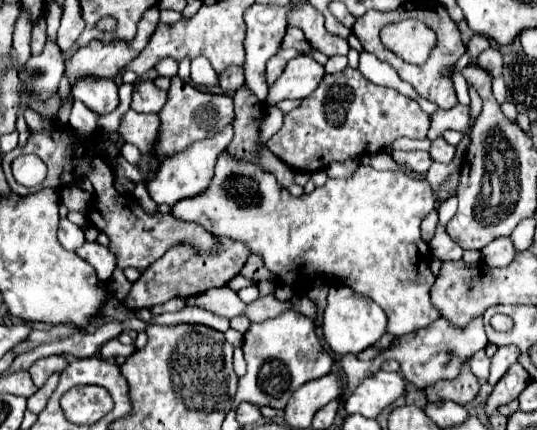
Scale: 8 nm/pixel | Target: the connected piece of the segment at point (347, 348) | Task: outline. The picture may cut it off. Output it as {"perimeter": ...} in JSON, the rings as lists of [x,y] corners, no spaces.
{"perimeter":[[[331,286],[327,296],[327,308],[323,314],[323,338],[327,344],[337,352],[339,356],[345,354],[359,354],[367,350],[369,346],[377,344],[381,336],[387,332],[387,316],[383,308],[371,298],[363,298],[359,294],[353,294],[353,290],[347,290],[347,286]]]}

